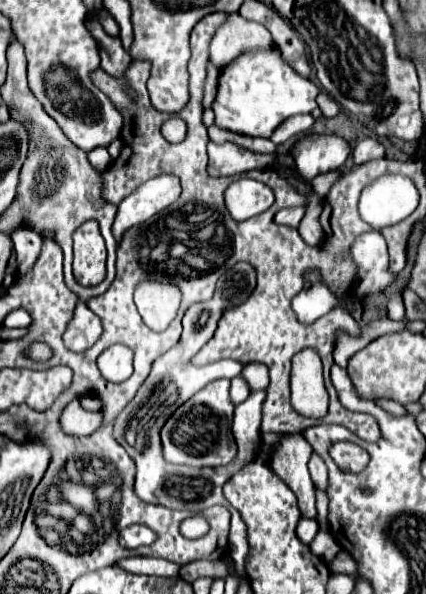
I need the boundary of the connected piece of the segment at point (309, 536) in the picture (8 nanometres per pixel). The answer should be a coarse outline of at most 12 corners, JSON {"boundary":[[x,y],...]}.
{"boundary":[[303,518],[297,526],[297,536],[303,544],[315,538],[317,522]]}

